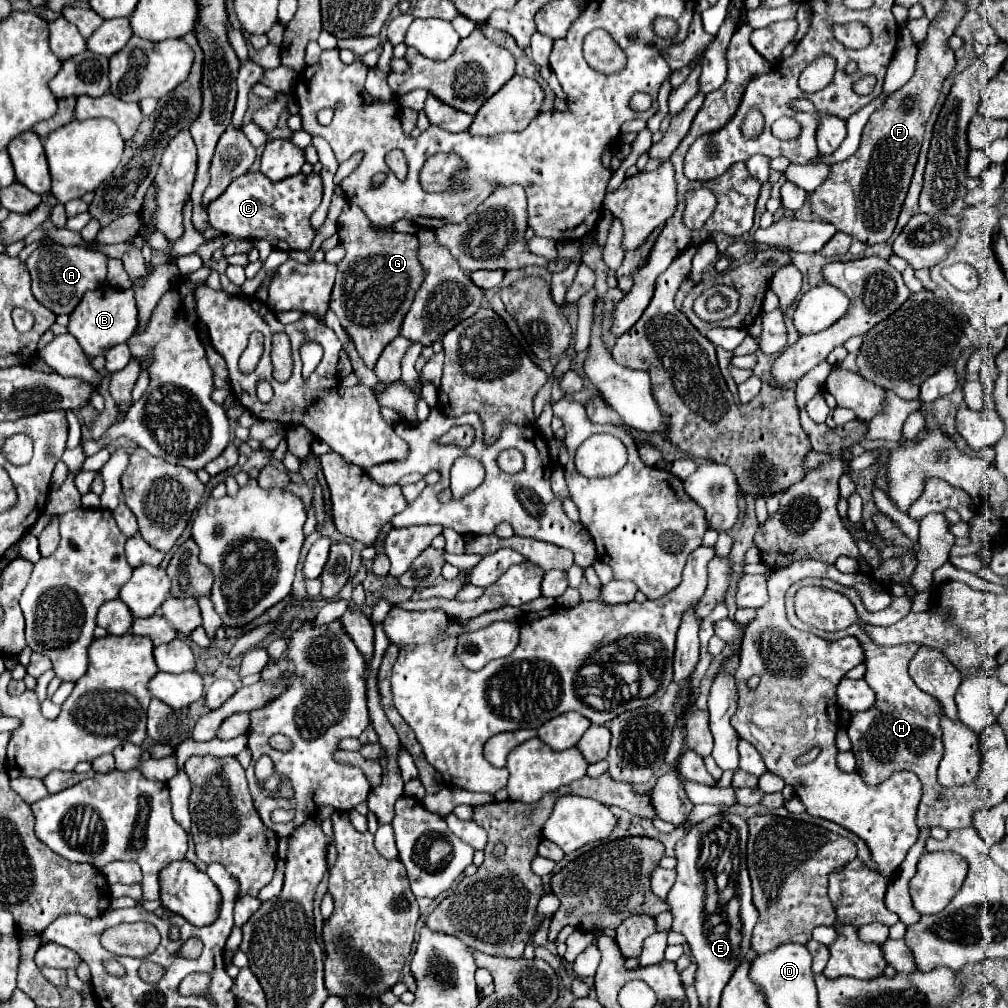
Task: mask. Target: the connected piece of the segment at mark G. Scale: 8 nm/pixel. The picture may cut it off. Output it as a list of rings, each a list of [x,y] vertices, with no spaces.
[[[352,203],[344,205],[338,217],[338,235],[340,243],[346,247],[346,255],[338,263],[330,309],[338,315],[342,327],[352,337],[366,367],[374,369],[384,347],[400,335],[400,323],[426,279],[426,271],[418,259],[420,241],[416,235],[408,233],[370,231],[368,218],[360,207]]]

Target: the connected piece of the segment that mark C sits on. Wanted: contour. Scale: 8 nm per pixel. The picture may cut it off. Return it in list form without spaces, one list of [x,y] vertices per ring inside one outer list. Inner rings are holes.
[[[246,173],[232,181],[232,185],[208,205],[208,219],[214,229],[224,235],[236,235],[244,239],[268,239],[274,249],[280,251],[306,251],[314,239],[310,215],[322,203],[322,181],[318,173],[298,173],[294,177],[272,183],[262,175]]]

